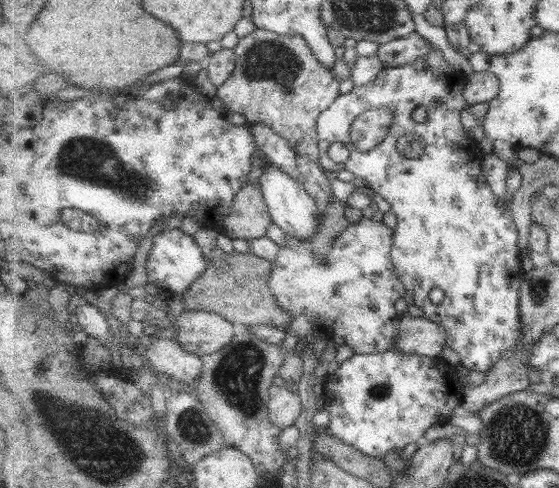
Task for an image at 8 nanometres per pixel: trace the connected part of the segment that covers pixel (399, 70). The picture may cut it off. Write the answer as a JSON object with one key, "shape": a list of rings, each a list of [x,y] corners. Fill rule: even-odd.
{"shape":[[[432,46],[430,55],[422,57],[420,61],[404,67],[383,67],[372,82],[360,87],[353,87],[350,92],[340,95],[339,98],[332,103],[332,106],[327,108],[319,118],[317,126],[319,130],[320,147],[318,163],[331,175],[337,173],[340,169],[350,171],[354,176],[364,179],[366,186],[380,194],[390,204],[390,208],[396,214],[397,222],[399,223],[399,225],[394,228],[395,234],[391,250],[391,259],[394,262],[394,267],[396,267],[396,273],[399,276],[399,279],[406,287],[407,294],[413,296],[413,304],[424,309],[424,317],[437,322],[440,326],[445,328],[445,331],[447,332],[446,346],[459,355],[460,364],[468,370],[476,370],[486,374],[486,372],[490,372],[495,367],[495,364],[500,362],[505,356],[512,356],[519,350],[519,348],[521,348],[521,338],[523,338],[523,320],[521,319],[520,308],[521,285],[524,282],[524,276],[527,273],[523,270],[521,262],[519,228],[516,226],[515,220],[513,219],[512,211],[508,209],[508,205],[501,206],[501,202],[499,202],[498,197],[493,190],[490,190],[490,188],[488,188],[488,190],[482,190],[482,188],[480,188],[482,182],[486,184],[486,178],[484,178],[484,174],[482,174],[482,160],[484,160],[487,152],[493,153],[492,150],[494,150],[494,145],[483,147],[486,152],[480,154],[480,148],[482,147],[480,147],[477,140],[468,138],[469,134],[466,134],[466,130],[464,130],[464,126],[462,126],[460,114],[462,114],[462,110],[464,110],[466,106],[470,105],[463,95],[468,75],[459,69],[454,69],[452,66],[448,66],[448,62],[444,60],[443,56],[444,54],[442,54],[438,48]],[[378,106],[389,106],[389,108],[395,110],[397,122],[386,140],[382,141],[378,146],[375,146],[368,152],[359,151],[351,139],[352,124],[358,119],[360,114]],[[418,106],[421,106],[426,110],[426,118],[424,119],[424,122],[420,124],[412,120],[412,112],[414,112]],[[336,141],[341,142],[350,151],[349,157],[343,163],[334,162],[334,160],[329,158],[326,153],[328,146],[334,144]],[[434,288],[440,288],[444,292],[444,299],[441,303],[434,304],[434,302],[430,301],[430,292],[432,292]]]}

